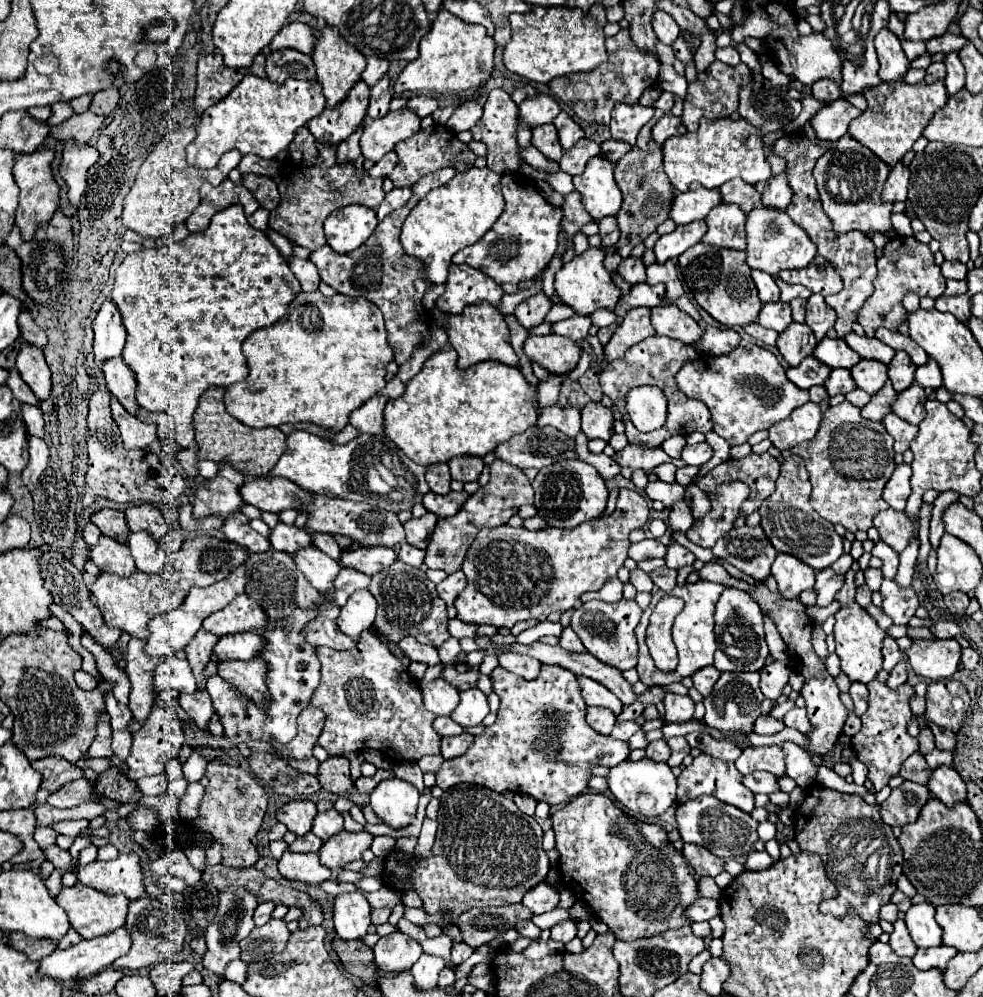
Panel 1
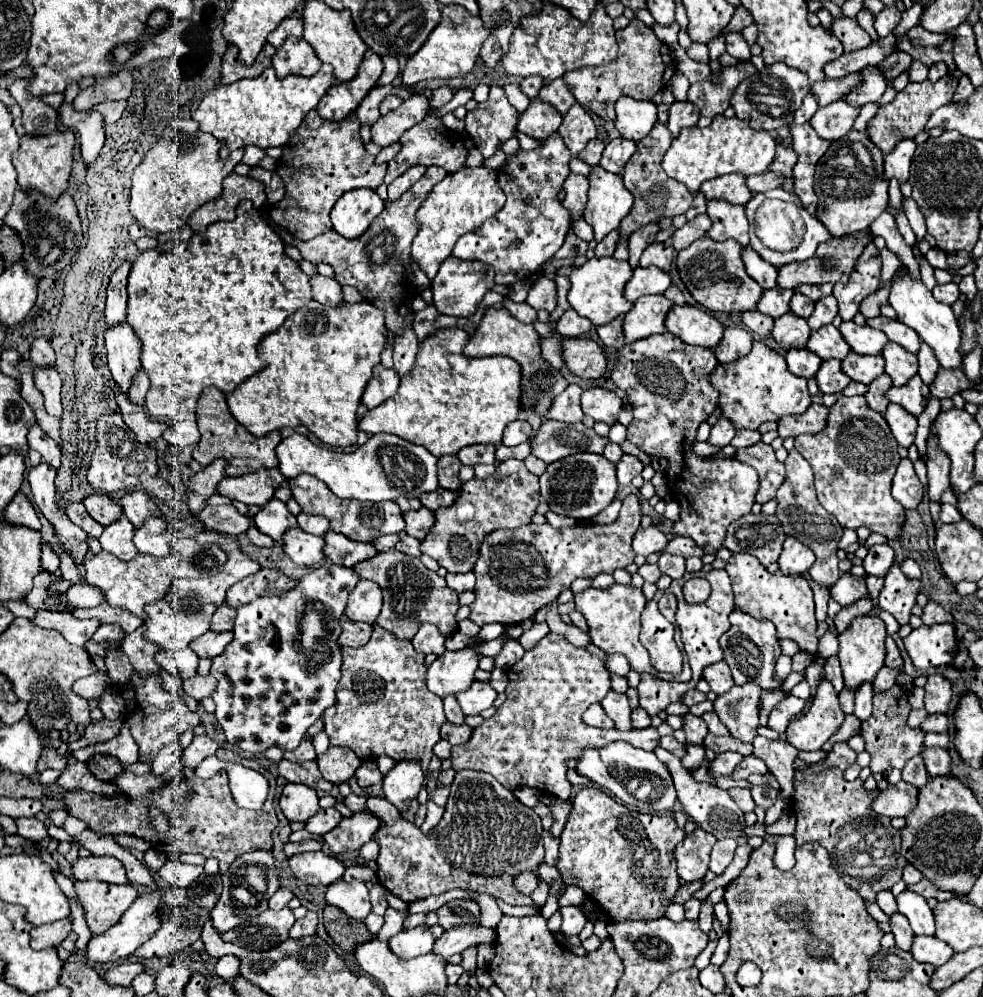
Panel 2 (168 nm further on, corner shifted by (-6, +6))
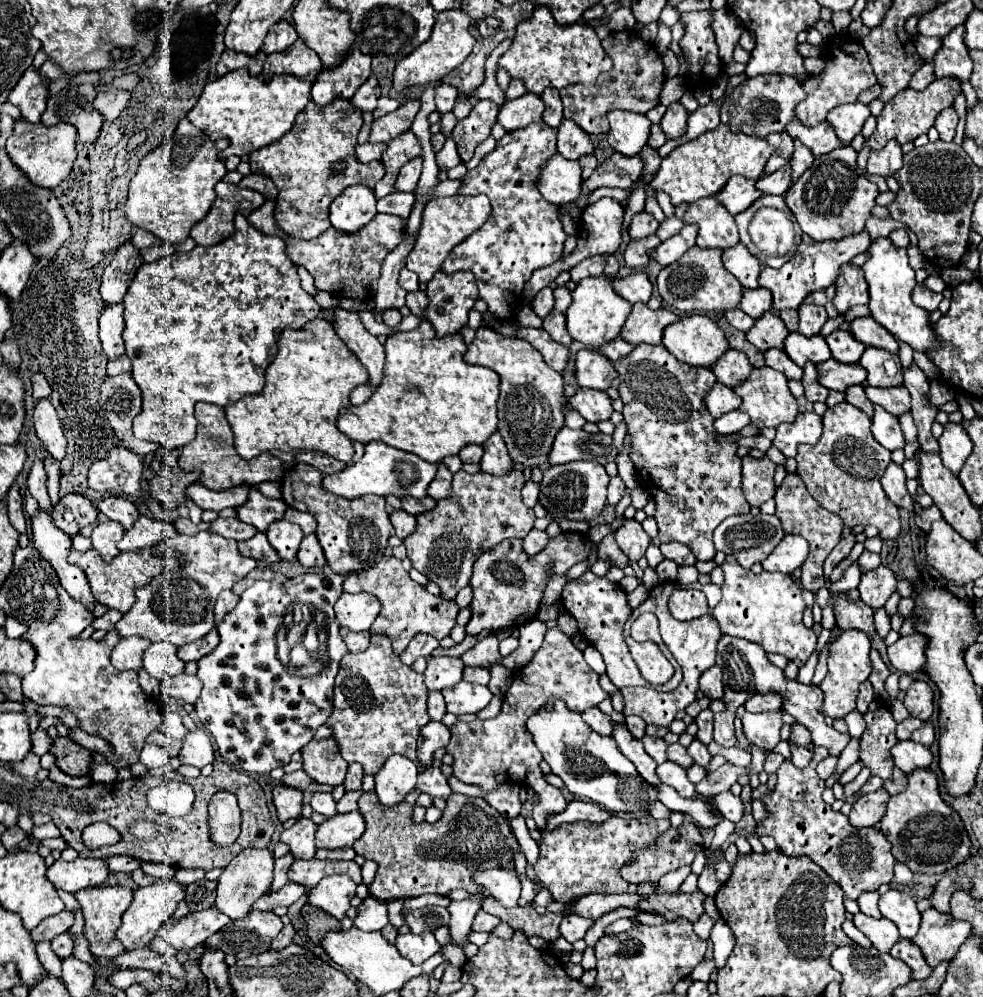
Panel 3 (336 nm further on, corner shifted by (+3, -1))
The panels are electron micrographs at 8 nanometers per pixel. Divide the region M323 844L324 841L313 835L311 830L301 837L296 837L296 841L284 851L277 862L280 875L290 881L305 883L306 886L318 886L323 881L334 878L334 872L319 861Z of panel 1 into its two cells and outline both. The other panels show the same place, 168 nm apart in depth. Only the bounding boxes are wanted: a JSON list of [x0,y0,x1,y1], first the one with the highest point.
[[288,831,324,853],[277,850,335,886]]

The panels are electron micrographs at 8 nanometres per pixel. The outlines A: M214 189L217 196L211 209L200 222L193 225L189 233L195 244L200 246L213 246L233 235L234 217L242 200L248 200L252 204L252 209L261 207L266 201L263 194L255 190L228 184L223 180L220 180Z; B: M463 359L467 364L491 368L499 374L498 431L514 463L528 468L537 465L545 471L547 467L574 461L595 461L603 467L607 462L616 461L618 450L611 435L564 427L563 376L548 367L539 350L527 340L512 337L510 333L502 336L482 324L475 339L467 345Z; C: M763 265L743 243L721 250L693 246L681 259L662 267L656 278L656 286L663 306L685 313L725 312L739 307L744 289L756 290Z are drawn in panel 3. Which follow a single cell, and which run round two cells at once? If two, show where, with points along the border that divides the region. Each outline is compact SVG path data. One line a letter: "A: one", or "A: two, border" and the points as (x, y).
A: one
B: two, border (563, 428), (560, 428), (555, 433), (551, 447), (546, 455), (548, 466)
C: two, border (723, 250), (721, 254), (722, 264), (744, 288)

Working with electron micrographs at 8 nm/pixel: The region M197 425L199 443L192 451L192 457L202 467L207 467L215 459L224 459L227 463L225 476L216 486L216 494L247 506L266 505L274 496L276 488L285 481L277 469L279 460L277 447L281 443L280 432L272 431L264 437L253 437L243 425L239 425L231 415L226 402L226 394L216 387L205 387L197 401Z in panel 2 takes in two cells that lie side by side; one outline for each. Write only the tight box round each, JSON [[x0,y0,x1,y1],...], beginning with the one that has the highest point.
[[192,387,281,476],[216,467,285,506]]

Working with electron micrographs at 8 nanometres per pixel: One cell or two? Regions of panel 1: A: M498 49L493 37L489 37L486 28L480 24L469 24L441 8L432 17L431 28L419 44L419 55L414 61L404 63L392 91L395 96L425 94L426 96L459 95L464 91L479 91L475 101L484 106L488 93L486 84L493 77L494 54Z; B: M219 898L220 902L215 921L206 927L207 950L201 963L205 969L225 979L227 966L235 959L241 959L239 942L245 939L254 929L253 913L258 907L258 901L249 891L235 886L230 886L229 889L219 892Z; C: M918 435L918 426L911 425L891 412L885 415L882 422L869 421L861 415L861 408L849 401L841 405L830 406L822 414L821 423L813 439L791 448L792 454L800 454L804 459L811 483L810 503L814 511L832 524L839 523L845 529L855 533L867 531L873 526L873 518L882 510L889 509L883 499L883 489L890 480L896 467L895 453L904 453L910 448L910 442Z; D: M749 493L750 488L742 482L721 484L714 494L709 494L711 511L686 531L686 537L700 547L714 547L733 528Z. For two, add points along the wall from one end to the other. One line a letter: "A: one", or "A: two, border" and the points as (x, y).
A: one
B: one
C: two, border (882, 422), (884, 429), (892, 439), (892, 447), (895, 452)
D: one

